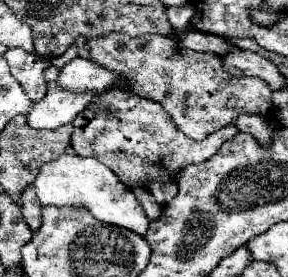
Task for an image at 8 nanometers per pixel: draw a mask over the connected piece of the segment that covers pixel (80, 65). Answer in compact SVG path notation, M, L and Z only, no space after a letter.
M75 57L71 63L67 63L61 69L57 81L71 91L101 93L101 91L111 89L119 81L119 75L103 69L101 65L97 65L93 61L85 61L81 57Z

